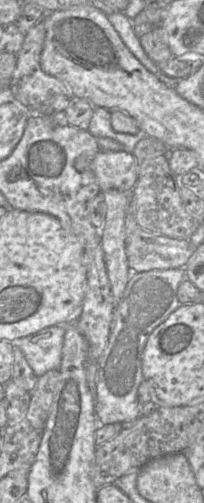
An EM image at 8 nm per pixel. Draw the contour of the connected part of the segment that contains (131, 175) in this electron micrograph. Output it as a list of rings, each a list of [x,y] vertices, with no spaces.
[[[100,150],[90,168],[102,193],[109,189],[131,193],[139,176],[135,157],[126,151]]]

